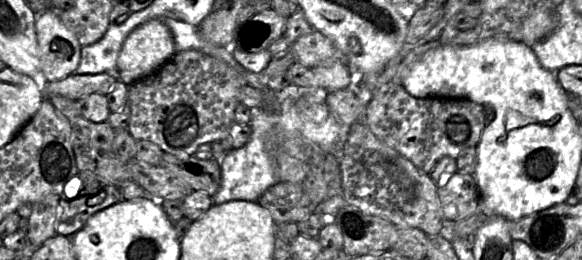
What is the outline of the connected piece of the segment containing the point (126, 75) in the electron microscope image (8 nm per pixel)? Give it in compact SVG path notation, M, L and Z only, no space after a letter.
M151 19L136 27L123 43L117 60L117 77L132 85L157 71L175 54L168 26L161 19Z

